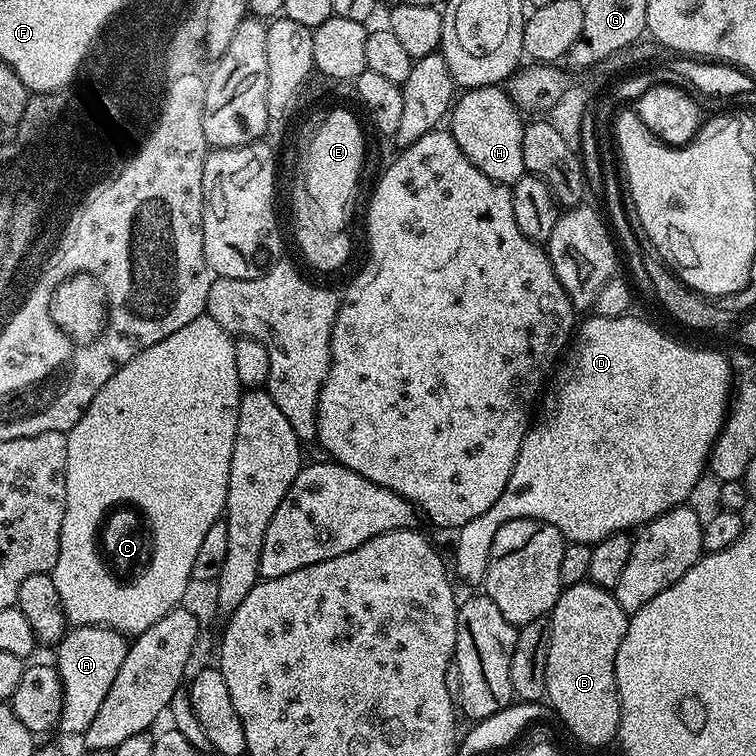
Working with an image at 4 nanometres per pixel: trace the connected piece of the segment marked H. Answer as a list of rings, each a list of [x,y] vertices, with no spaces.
[[[503,87],[469,88],[455,97],[450,109],[450,131],[462,154],[466,154],[466,158],[486,174],[486,178],[511,186],[526,175],[522,156],[526,124],[524,120],[520,121],[520,116],[521,109]]]

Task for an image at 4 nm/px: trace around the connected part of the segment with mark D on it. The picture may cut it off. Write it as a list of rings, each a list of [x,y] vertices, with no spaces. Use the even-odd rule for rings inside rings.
[[[633,314],[623,316],[589,315],[589,320],[581,319],[574,332],[574,339],[567,353],[568,365],[564,372],[557,371],[556,392],[543,393],[538,404],[538,411],[524,436],[522,446],[518,450],[518,458],[514,462],[514,470],[510,474],[510,482],[506,482],[506,490],[494,502],[490,516],[496,522],[505,524],[511,520],[545,520],[550,526],[558,526],[565,541],[574,544],[594,545],[602,538],[615,532],[628,532],[639,529],[658,518],[666,510],[683,505],[684,500],[696,488],[700,475],[705,475],[708,455],[712,453],[714,442],[724,425],[724,417],[730,407],[730,393],[734,388],[734,368],[720,352],[707,352],[704,348],[691,348],[688,344],[679,344],[676,340],[664,336],[660,328],[655,328],[648,320],[639,320]]]

